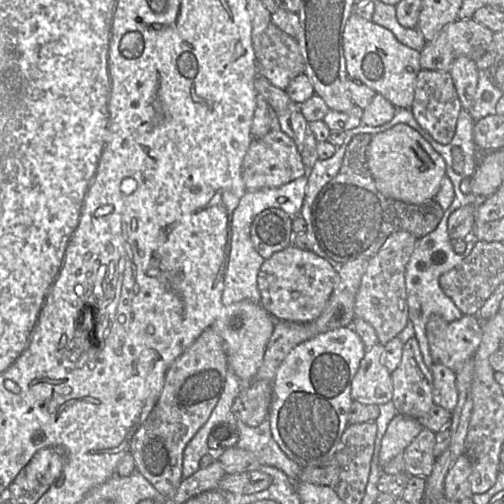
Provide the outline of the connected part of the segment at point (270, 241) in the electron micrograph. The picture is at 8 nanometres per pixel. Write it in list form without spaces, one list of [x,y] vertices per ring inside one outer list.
[[[269,208],[255,217],[251,225],[251,241],[265,259],[292,245],[292,219],[279,208]]]

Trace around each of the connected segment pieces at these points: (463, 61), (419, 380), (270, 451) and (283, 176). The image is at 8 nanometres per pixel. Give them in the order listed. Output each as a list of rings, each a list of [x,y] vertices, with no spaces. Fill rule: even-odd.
[[[464,56],[458,57],[453,61],[449,73],[457,90],[462,109],[470,114],[479,78],[479,70],[475,61]]]
[[[415,338],[409,339],[403,346],[402,359],[399,366],[391,373],[393,397],[391,402],[398,415],[421,419],[435,405],[433,400],[434,381],[430,369],[425,365]]]
[[[265,419],[257,427],[249,427],[236,421],[239,439],[236,448],[255,455],[261,465],[281,470],[291,481],[297,482],[301,467],[289,459],[271,435],[270,423]]]
[[[271,129],[263,137],[253,139],[242,163],[242,179],[247,191],[277,188],[305,175],[296,144],[281,130]]]

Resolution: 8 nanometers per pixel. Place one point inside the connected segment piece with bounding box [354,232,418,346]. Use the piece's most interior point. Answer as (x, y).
(381, 300)

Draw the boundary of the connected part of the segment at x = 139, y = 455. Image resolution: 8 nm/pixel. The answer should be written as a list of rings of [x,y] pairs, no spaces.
[[[211,327],[204,330],[201,335],[195,340],[195,342],[187,348],[184,353],[170,366],[167,370],[164,380],[164,385],[161,391],[161,394],[152,409],[151,413],[149,414],[148,418],[145,422],[139,427],[136,433],[133,435],[130,446],[129,452],[134,458],[136,471],[142,474],[151,484],[152,486],[165,498],[170,499],[175,494],[176,491],[182,482],[182,464],[183,464],[183,452],[189,441],[195,436],[198,430],[206,423],[209,419],[213,409],[215,408],[219,398],[223,392],[226,374],[228,371],[228,361],[225,352],[225,347],[223,344],[222,338],[216,333],[216,331]]]

